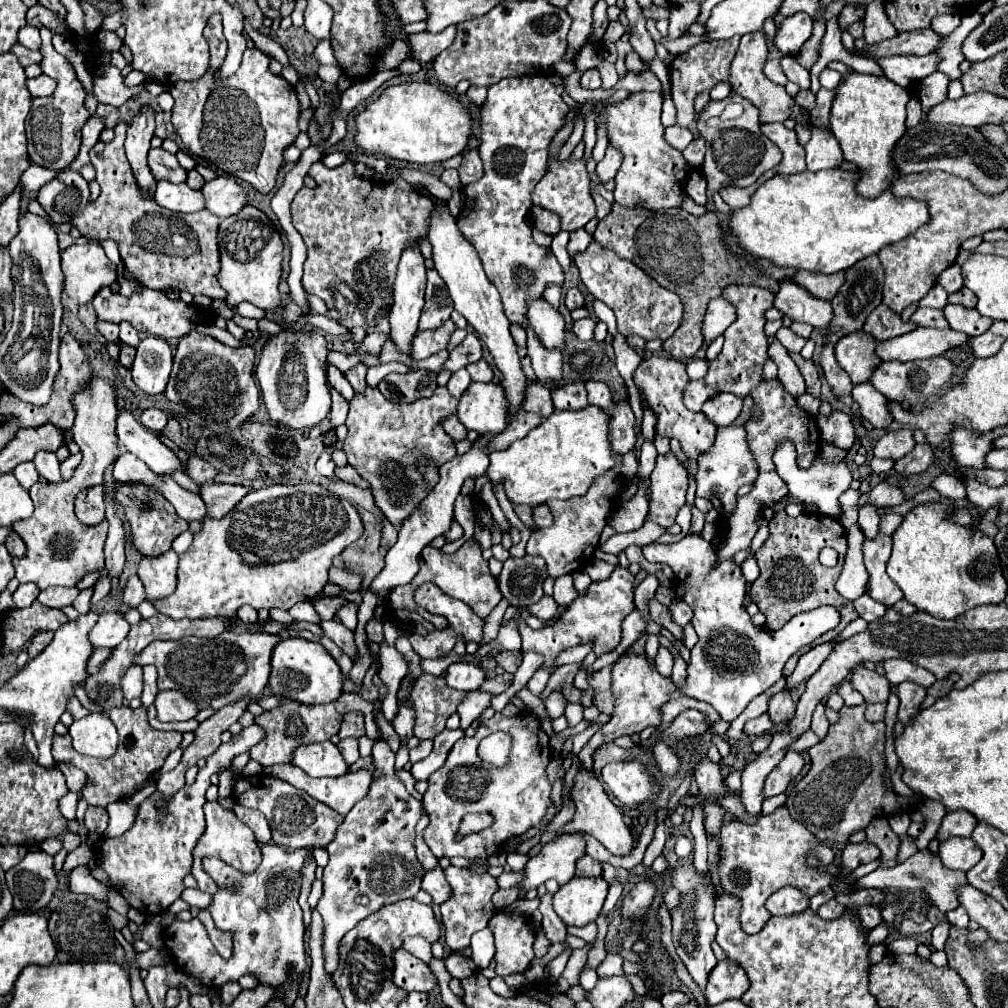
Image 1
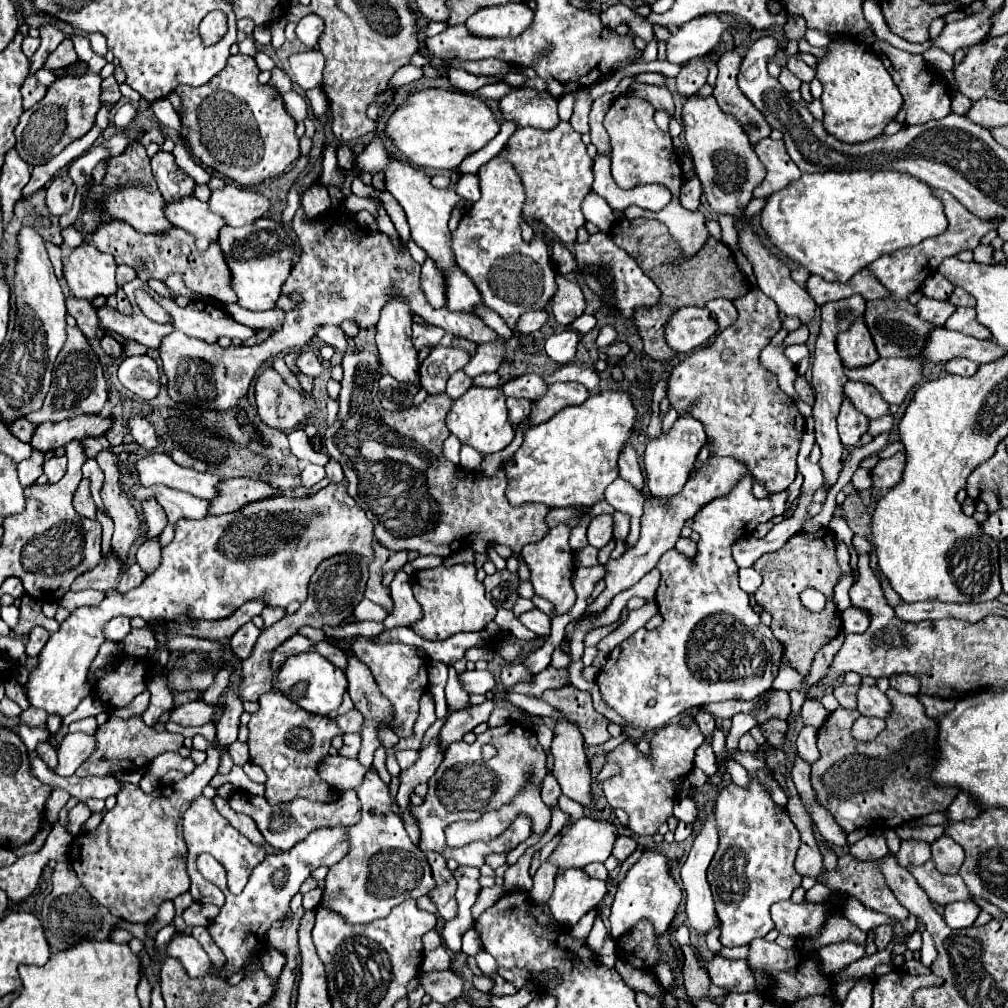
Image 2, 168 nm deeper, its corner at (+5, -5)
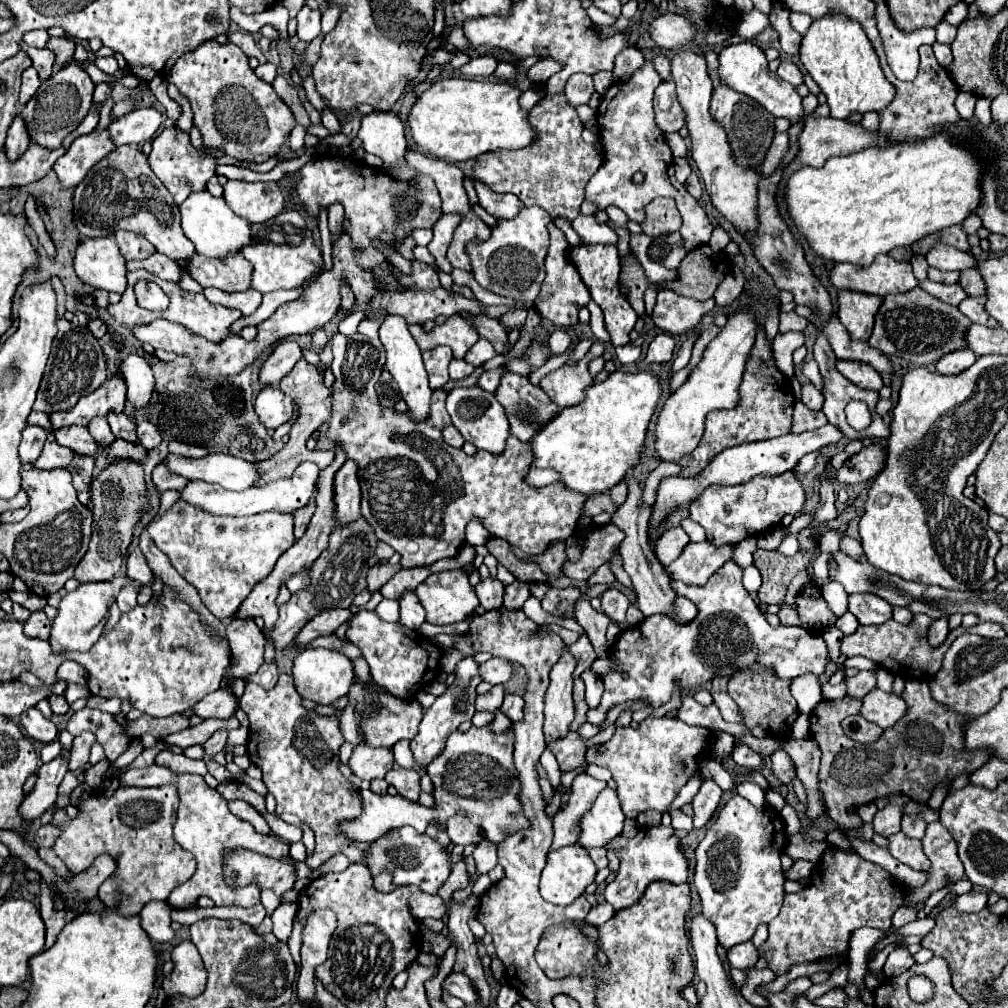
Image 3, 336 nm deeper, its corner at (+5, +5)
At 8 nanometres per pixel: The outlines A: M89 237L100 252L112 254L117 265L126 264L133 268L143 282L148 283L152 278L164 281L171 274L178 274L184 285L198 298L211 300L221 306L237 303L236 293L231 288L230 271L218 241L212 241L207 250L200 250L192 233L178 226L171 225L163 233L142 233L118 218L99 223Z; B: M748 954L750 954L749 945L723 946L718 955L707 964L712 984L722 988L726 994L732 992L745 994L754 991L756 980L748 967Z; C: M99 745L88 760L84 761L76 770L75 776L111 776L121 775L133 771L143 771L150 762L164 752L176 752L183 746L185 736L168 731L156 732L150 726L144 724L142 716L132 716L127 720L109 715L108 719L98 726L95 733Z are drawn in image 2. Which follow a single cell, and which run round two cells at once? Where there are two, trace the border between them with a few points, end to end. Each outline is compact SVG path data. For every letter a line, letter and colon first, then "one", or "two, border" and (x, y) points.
A: one
B: two, border (718, 955), (730, 959), (744, 958), (746, 960)
C: one

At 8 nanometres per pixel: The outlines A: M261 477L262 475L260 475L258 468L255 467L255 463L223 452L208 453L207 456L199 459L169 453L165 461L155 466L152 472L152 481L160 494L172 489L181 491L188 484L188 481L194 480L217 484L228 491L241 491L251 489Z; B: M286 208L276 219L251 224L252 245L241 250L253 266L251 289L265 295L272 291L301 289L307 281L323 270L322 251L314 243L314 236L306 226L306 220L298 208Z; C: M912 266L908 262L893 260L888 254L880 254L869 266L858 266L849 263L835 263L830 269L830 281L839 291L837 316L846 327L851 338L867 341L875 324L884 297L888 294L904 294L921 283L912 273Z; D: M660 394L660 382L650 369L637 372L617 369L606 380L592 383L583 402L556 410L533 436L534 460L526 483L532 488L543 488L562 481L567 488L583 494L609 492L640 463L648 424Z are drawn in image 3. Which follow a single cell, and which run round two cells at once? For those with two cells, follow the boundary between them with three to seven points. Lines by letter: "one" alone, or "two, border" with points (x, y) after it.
A: two, border (163, 462), (171, 471), (188, 480)
B: one
C: two, border (839, 291), (841, 289), (853, 289), (874, 293), (883, 297)
D: one

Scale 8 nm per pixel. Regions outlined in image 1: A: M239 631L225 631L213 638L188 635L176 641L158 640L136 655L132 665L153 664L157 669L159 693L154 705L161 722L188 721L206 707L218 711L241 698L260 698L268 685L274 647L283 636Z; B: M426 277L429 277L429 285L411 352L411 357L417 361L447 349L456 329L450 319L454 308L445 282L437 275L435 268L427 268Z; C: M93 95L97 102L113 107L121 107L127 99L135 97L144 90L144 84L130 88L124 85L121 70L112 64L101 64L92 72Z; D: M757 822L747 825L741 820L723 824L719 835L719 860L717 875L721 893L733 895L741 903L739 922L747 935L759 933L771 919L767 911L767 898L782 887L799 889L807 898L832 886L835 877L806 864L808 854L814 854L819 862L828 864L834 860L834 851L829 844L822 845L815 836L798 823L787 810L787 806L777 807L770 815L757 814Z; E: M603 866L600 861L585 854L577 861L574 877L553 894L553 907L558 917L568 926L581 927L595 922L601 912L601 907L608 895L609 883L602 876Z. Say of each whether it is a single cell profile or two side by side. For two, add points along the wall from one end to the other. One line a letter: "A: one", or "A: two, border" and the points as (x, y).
A: two, border (159, 692), (161, 690), (176, 689), (191, 698), (199, 709)
B: two, border (449, 318), (435, 328), (418, 331)
C: one
D: one
E: two, border (574, 876), (588, 876), (601, 876)

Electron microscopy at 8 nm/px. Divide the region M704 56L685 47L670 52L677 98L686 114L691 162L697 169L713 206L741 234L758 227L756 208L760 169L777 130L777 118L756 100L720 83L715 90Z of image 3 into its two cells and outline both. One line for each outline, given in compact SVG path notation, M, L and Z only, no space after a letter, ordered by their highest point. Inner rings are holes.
M685 47L670 52L672 82L675 83L677 98L686 114L685 126L690 131L690 158L713 206L739 233L746 234L756 230L759 223L756 208L761 173L753 169L744 169L734 163L724 128L717 125L710 115L713 84L708 76L708 66L704 58L692 50L686 50Z
M722 83L715 90L713 89L709 111L713 121L724 128L734 163L744 169L760 171L777 133L775 129L777 118L753 98L740 94L737 90L732 90L732 88Z

